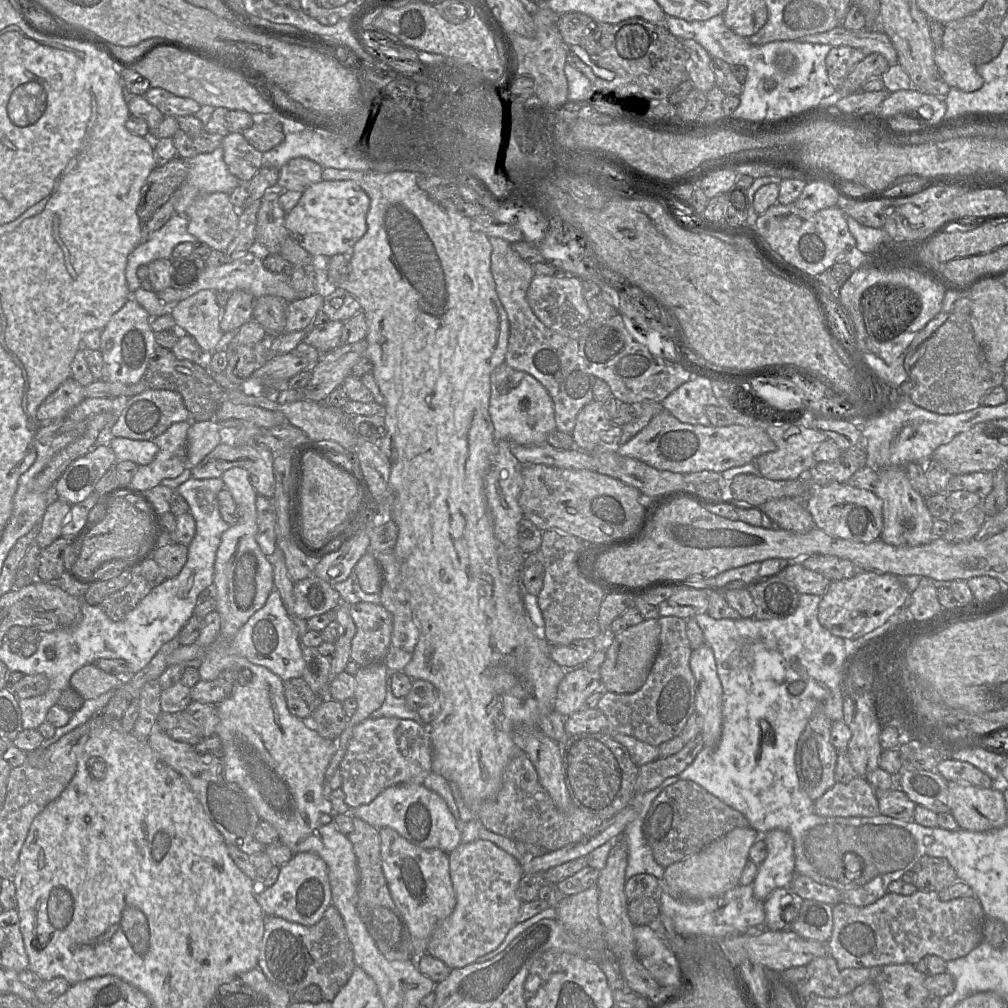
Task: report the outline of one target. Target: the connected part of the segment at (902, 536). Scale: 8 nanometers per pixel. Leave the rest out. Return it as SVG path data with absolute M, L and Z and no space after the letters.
M905 466L878 470L874 493L883 502L883 529L879 538L881 541L898 547L915 547L933 540L931 529L934 519L925 505L925 499L912 487Z

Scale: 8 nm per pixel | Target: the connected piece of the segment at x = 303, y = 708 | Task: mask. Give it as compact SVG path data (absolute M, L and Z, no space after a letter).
M302 678L285 681L284 696L290 713L308 723L313 712L324 701L311 690Z

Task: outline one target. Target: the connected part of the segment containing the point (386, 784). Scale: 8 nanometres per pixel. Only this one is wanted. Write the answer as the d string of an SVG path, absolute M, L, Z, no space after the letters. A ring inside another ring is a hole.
M395 717L367 718L353 730L340 763L345 802L351 808L371 803L385 789L402 784L423 785L434 771L429 728Z

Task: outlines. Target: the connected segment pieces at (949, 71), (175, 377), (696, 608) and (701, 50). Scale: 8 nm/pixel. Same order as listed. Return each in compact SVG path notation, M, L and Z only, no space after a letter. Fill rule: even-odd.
M943 46L937 47L934 52L934 61L938 68L938 76L950 88L973 92L982 87L983 78L978 74L976 66L957 53Z
M157 347L149 361L143 379L153 389L166 389L179 393L190 413L192 421L208 421L226 399L226 393L213 379L205 364L178 359L168 348Z
M674 589L673 594L658 606L659 615L689 619L707 613L708 592L710 590Z
M683 39L681 43L690 54L688 79L694 88L707 93L716 86L712 57L702 45L692 39Z

